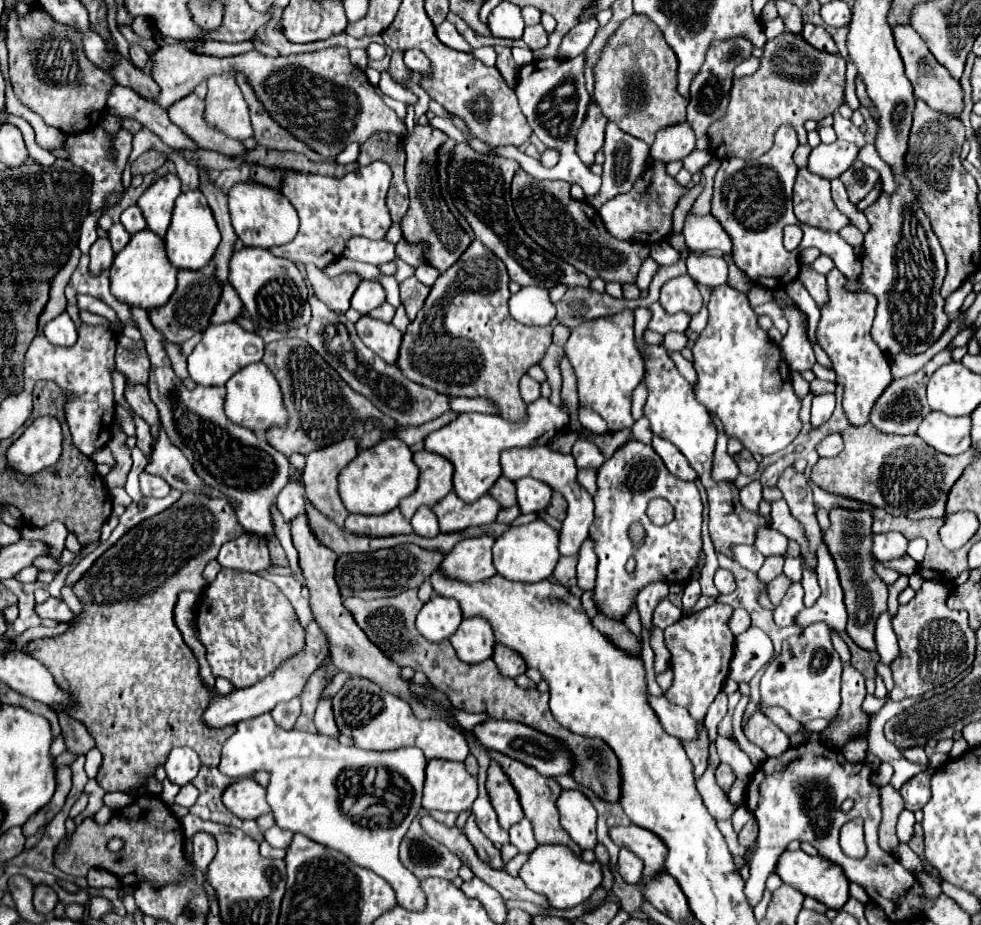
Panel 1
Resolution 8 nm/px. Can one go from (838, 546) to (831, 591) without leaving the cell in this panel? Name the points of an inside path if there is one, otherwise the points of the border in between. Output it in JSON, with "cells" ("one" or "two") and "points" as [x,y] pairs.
{"cells":"two","points":[[822,541],[827,544],[828,551],[834,560],[843,589],[845,606],[848,612],[847,634]]}

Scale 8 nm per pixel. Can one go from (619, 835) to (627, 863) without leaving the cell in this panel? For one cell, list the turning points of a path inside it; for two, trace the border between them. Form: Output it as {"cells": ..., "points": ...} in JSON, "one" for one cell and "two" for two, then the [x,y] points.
{"cells":"two","points":[[621,848],[629,849],[630,851],[632,851],[633,854],[638,855],[638,857],[642,859],[643,864],[645,864],[643,872],[644,879]]}

